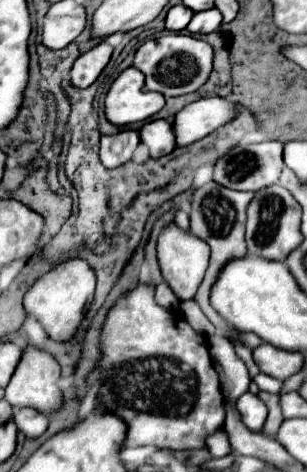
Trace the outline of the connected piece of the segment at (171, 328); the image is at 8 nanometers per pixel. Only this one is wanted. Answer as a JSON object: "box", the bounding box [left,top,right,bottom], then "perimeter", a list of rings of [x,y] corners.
{"box":[87,284,225,450],"perimeter":[[[135,284],[131,290],[117,298],[105,316],[99,336],[101,358],[89,372],[87,382],[97,386],[99,406],[119,416],[127,424],[123,446],[155,446],[167,450],[205,448],[205,436],[221,430],[225,422],[219,374],[211,364],[207,338],[195,332],[183,316],[159,306],[153,296],[153,284]]]}

